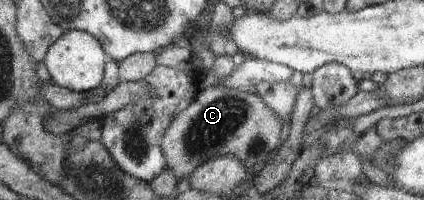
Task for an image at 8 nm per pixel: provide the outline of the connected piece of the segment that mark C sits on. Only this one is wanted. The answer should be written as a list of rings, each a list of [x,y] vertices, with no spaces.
[[[219,84],[211,85],[200,91],[195,102],[168,128],[163,139],[167,167],[174,172],[177,180],[188,179],[203,163],[220,156],[233,155],[250,171],[250,166],[266,162],[270,152],[276,150],[280,126],[279,117],[264,105],[257,94],[221,87]]]

